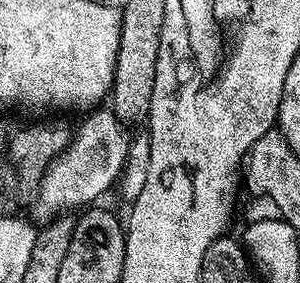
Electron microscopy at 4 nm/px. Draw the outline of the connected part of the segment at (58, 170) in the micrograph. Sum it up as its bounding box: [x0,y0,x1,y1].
[30,108,129,225]

